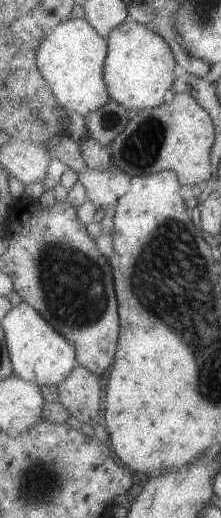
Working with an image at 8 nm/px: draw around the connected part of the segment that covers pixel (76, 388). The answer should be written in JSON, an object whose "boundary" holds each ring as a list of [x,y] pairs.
{"boundary":[[[78,365],[72,374],[57,386],[59,399],[79,422],[92,426],[101,423],[101,379],[90,369]]]}

